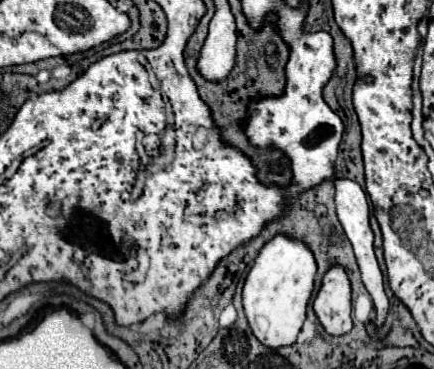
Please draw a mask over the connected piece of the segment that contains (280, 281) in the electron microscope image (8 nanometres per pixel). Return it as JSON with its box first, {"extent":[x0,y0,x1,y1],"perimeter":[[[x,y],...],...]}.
{"extent":[242,233,316,349],"perimeter":[[[278,233],[262,245],[242,287],[242,305],[246,319],[262,345],[276,349],[296,343],[314,289],[314,275],[316,261],[304,241]]]}

